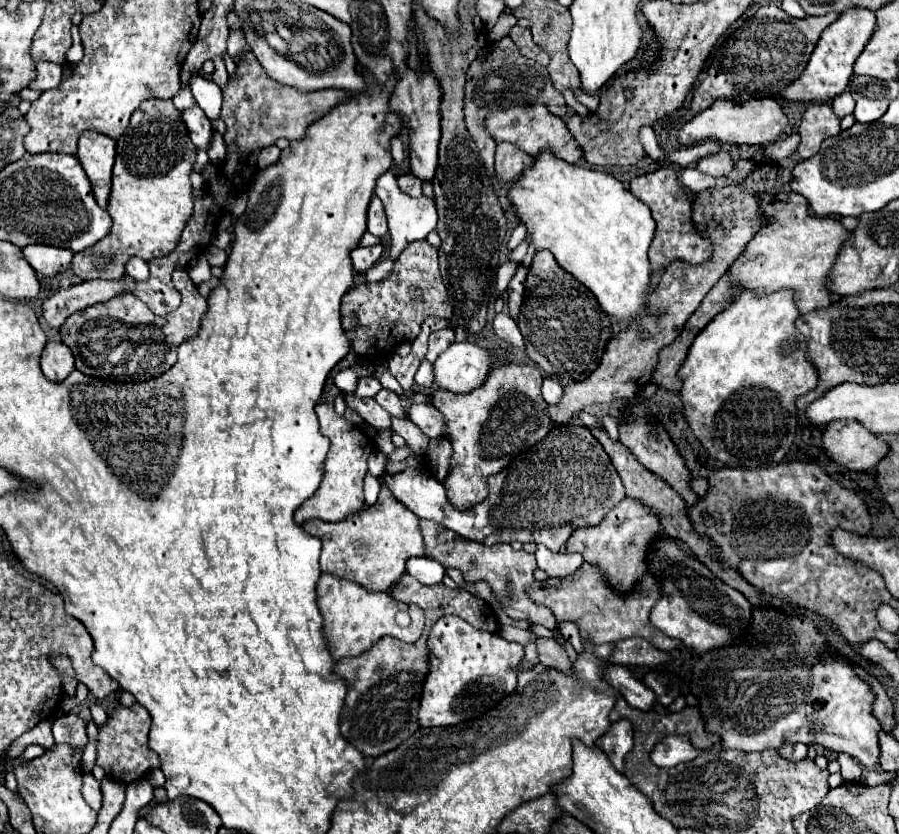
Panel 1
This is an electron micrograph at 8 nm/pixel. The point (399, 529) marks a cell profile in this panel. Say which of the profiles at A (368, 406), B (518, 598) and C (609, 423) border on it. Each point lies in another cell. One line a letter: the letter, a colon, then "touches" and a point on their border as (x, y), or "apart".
A: apart
B: touches (422, 537)
C: apart

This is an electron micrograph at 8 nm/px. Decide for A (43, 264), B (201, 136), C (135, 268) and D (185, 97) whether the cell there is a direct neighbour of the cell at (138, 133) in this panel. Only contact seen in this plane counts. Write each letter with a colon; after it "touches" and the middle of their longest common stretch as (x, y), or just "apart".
A: touches (70, 261)
B: touches (186, 130)
C: touches (131, 258)
D: touches (174, 105)

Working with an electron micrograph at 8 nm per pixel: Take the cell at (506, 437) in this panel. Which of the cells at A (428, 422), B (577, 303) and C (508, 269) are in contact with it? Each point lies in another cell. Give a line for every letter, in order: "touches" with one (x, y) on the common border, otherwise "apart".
A: touches (443, 419)
B: touches (538, 367)
C: apart

